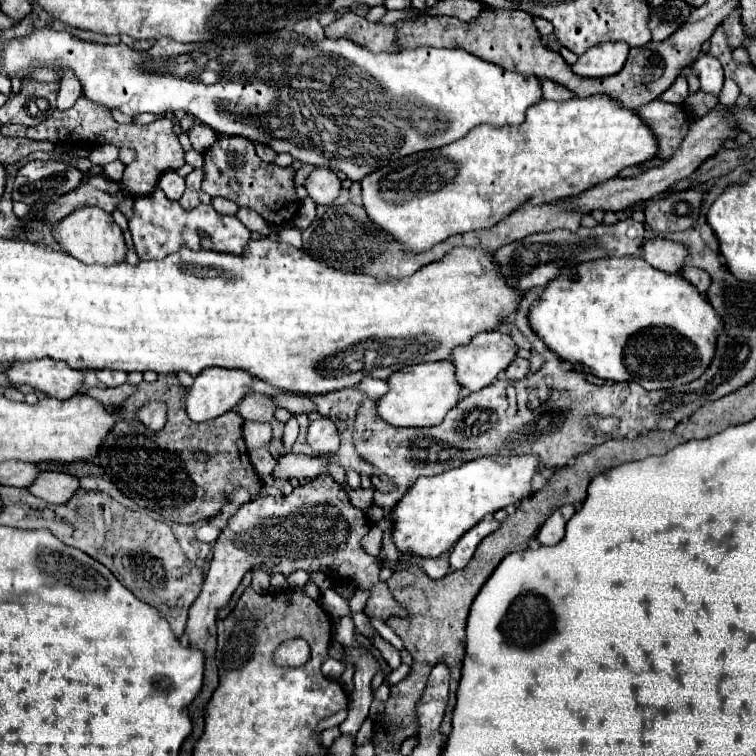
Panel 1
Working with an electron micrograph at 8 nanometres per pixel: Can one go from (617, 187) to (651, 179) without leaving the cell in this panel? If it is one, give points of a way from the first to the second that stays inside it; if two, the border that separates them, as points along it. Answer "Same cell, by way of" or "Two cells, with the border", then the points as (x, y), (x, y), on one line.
Same cell, by way of (634, 183)

